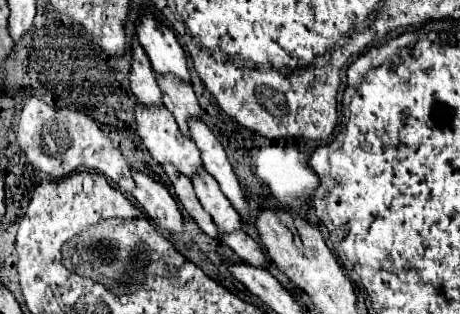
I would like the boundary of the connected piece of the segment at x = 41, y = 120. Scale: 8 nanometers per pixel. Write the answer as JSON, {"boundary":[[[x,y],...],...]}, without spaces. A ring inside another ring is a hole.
{"boundary":[[[30,98],[20,114],[16,140],[22,154],[26,156],[26,162],[32,164],[42,174],[46,174],[48,178],[62,178],[62,176],[78,172],[80,168],[86,168],[86,170],[104,174],[108,180],[116,184],[116,188],[124,196],[132,198],[130,194],[134,190],[134,180],[132,180],[126,160],[112,146],[108,136],[104,136],[98,124],[82,112],[54,108],[38,98]],[[58,154],[60,154],[60,168],[58,168]]]}

